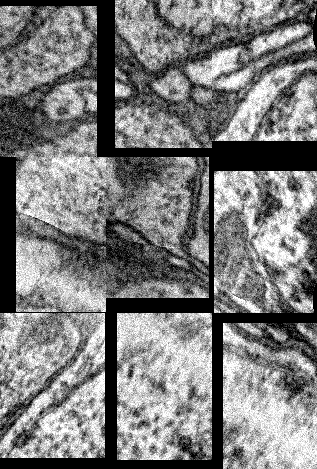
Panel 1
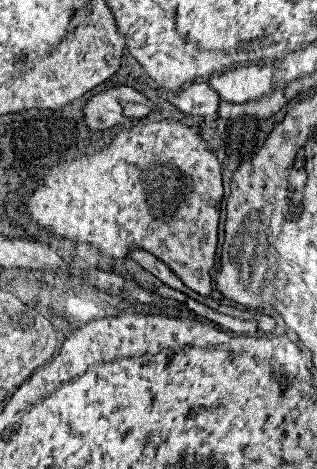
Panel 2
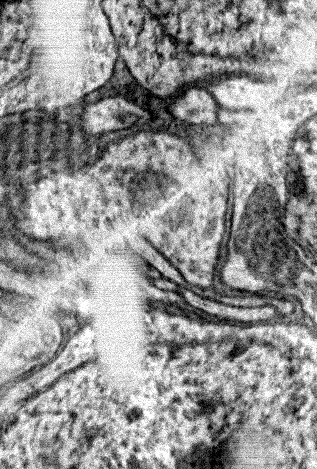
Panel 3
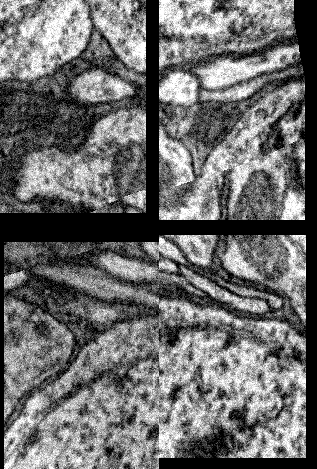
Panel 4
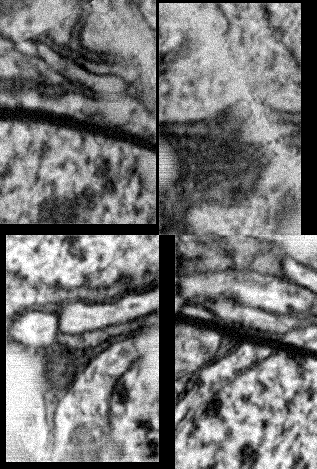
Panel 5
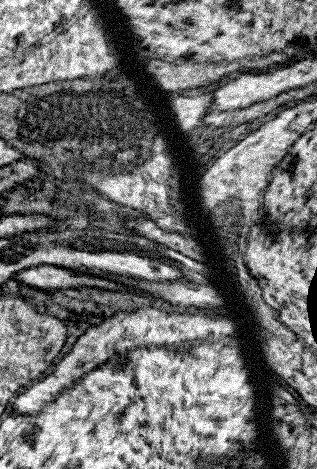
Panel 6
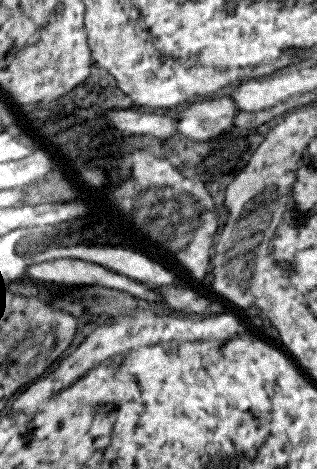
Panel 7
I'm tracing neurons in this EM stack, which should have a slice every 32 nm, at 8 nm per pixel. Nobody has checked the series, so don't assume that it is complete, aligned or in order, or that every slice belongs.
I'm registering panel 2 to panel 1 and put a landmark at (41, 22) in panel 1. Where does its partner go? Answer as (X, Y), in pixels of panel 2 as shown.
(76, 33)

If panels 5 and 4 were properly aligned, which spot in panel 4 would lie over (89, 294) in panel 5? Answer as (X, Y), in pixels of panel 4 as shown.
(236, 47)

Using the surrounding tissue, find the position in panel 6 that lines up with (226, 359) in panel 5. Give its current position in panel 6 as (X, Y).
(41, 384)

